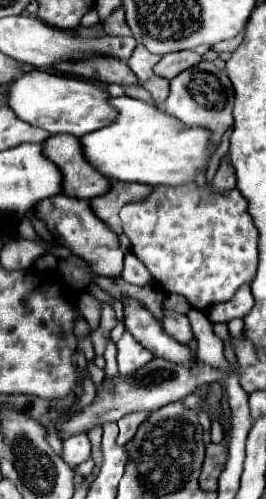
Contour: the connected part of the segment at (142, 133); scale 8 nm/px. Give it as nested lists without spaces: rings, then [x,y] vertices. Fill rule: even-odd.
[[[119,96],[111,98],[111,104],[119,110],[117,120],[81,138],[85,158],[99,172],[119,182],[183,186],[193,182],[199,172],[207,170],[211,158],[211,132],[207,128],[185,126],[157,106],[137,98]]]

